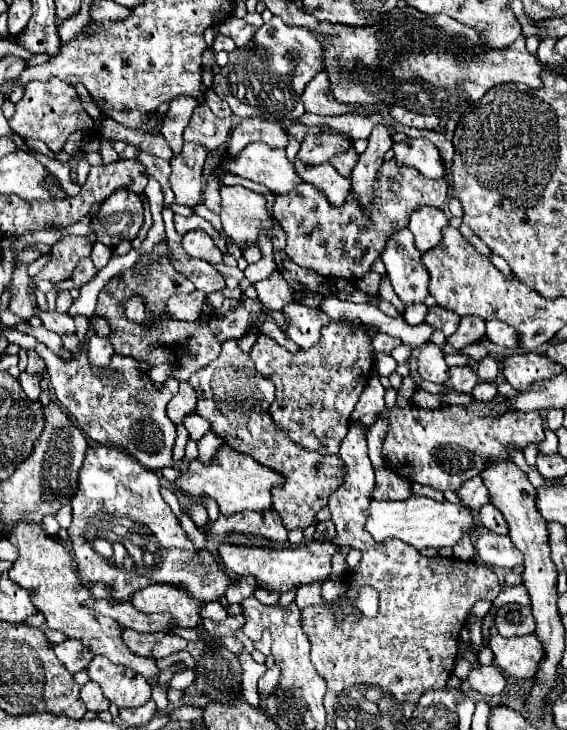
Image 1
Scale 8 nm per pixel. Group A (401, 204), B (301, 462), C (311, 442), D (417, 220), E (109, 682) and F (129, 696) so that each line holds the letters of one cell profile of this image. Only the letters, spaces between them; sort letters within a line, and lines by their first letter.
A
B
C
D
E F

